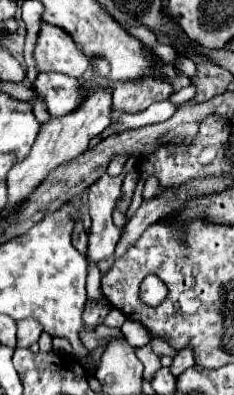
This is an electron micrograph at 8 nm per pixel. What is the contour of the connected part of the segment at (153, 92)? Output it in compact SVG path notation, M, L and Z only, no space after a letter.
M153 73L145 81L121 81L113 91L113 107L123 113L141 113L157 101L165 101L173 95L173 85Z

